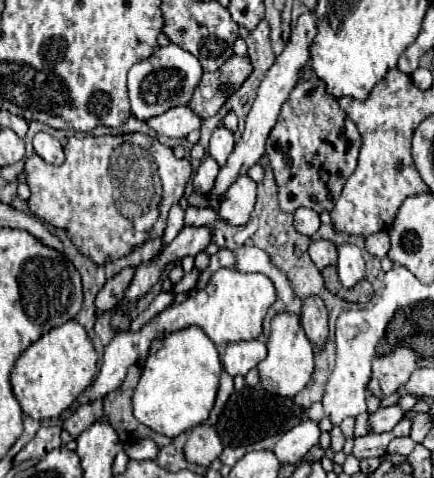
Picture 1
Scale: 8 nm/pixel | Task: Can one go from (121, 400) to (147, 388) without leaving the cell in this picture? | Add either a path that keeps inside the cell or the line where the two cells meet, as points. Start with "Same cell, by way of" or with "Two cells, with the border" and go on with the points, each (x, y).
Two cells, with the border (141, 368), (142, 374), (138, 379), (137, 386), (134, 387), (132, 397), (133, 416), (141, 424), (153, 430), (153, 432), (158, 432), (174, 439)

